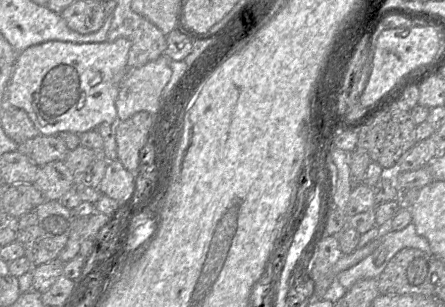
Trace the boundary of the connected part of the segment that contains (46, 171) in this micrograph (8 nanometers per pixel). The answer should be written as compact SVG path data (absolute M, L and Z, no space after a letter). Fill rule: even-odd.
M64 161L50 162L39 167L34 185L45 200L59 200L75 185L76 176Z

